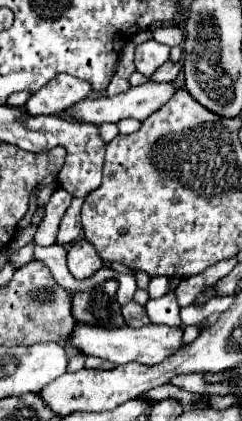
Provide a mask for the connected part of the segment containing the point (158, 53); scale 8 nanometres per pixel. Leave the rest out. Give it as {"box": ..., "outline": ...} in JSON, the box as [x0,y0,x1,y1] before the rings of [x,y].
{"box":[135,39,169,77],"outline":[[[153,39],[137,45],[135,65],[137,65],[137,71],[143,73],[145,77],[151,77],[167,59],[169,59],[169,47],[167,45],[161,45]]]}

